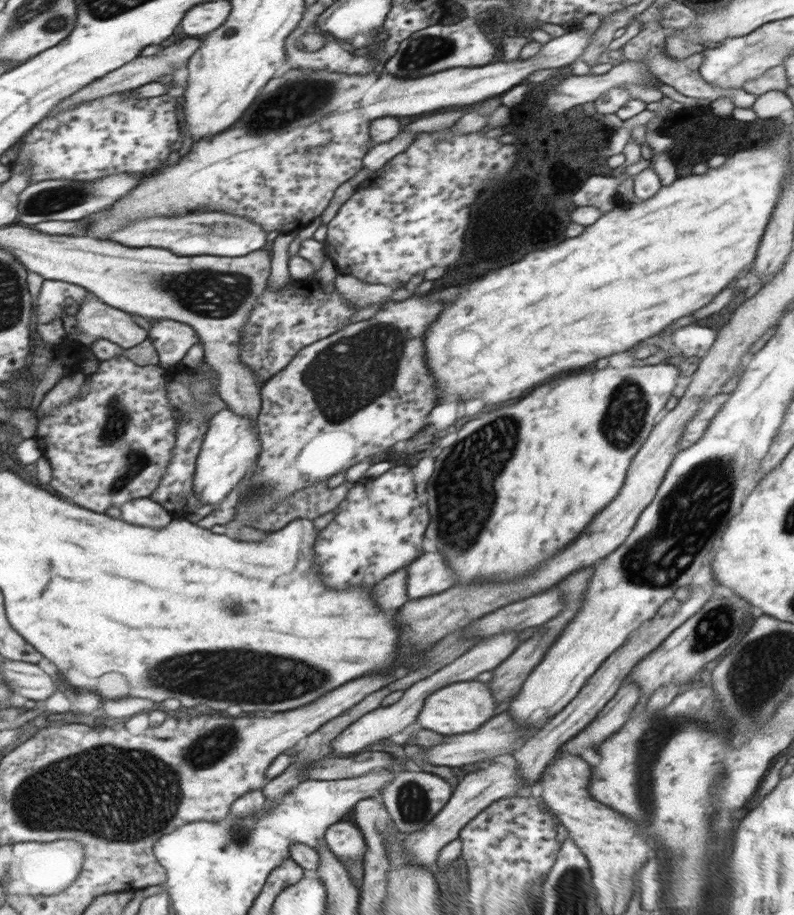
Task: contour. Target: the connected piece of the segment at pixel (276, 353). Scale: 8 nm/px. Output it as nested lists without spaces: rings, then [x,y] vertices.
[[[314,279],[293,280],[289,286],[276,292],[267,286],[259,302],[251,310],[250,330],[246,330],[246,350],[241,359],[251,366],[258,378],[258,384],[265,384],[279,370],[288,366],[296,354],[306,346],[336,334],[349,324],[352,315],[358,311],[348,306],[338,291],[326,293],[326,286]]]

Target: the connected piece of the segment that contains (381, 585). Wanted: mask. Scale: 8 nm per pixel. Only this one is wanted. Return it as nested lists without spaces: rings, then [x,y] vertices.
[[[407,566],[394,572],[390,578],[385,578],[384,582],[380,581],[376,584],[378,592],[372,590],[372,598],[374,602],[384,610],[384,612],[392,612],[398,610],[402,604],[406,604],[407,597]]]

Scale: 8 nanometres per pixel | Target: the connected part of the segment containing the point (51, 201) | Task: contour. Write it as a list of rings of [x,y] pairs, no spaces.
[[[116,174],[110,178],[102,178],[102,182],[88,182],[86,180],[42,180],[37,183],[30,183],[18,197],[17,222],[24,224],[38,224],[45,220],[72,220],[84,219],[86,215],[93,212],[100,212],[116,202],[120,197],[129,193],[148,174],[142,176],[130,176],[130,174]]]

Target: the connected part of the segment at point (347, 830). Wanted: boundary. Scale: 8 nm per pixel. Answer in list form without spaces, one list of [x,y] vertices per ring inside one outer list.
[[[341,820],[336,822],[326,830],[325,844],[342,864],[360,863],[363,866],[367,843],[356,824]]]

